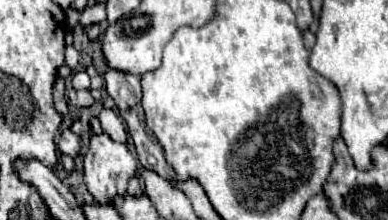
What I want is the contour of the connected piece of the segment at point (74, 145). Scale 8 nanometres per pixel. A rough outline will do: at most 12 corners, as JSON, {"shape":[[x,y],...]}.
{"shape":[[63,131],[57,147],[63,155],[77,157],[81,137]]}

